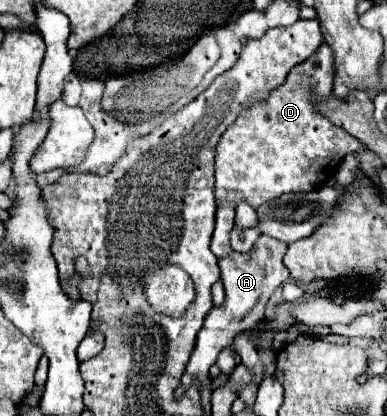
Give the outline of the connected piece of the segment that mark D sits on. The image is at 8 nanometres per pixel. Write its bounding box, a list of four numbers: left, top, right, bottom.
[214,44,366,210]

